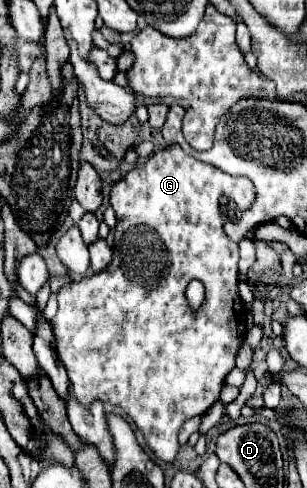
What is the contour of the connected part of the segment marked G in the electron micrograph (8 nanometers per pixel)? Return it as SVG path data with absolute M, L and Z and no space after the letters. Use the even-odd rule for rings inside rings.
M169 145L163 151L157 151L153 157L149 157L147 163L137 165L135 169L131 169L119 183L113 185L111 189L111 207L117 213L117 227L115 227L115 245L113 245L113 261L107 269L103 269L101 273L95 273L91 277L81 279L79 283L69 283L63 285L57 293L57 303L59 303L59 311L51 321L53 327L53 337L57 341L57 355L61 357L63 365L67 367L69 379L71 379L71 389L75 399L85 405L91 407L93 401L103 401L103 403L111 403L121 407L137 425L137 429L143 433L145 443L149 445L149 449L163 461L173 461L177 451L179 451L179 443L177 443L177 433L183 425L183 421L195 417L195 415L203 415L207 413L207 409L219 399L221 387L225 383L227 373L235 367L235 355L237 349L241 347L243 339L245 339L245 331L247 331L247 315L245 315L245 307L239 299L237 293L237 261L239 261L239 247L237 243L233 243L225 231L223 231L223 213L221 213L221 199L227 197L231 201L233 195L233 205L237 205L239 209L247 209L253 203L253 183L245 177L233 177L227 175L225 171L197 161L191 155L185 155L185 151L179 145ZM199 279L205 285L205 301L199 307L197 313L191 311L187 297L185 297L185 289L189 285L189 281Z

